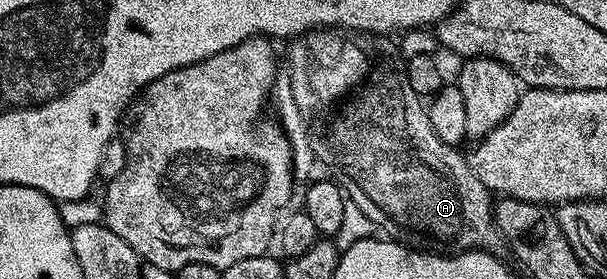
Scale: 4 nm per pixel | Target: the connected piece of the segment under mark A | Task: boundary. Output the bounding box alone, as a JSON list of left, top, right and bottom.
[286,30,502,254]

